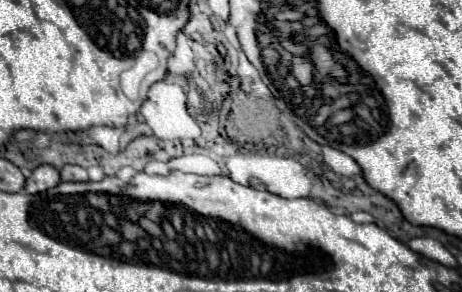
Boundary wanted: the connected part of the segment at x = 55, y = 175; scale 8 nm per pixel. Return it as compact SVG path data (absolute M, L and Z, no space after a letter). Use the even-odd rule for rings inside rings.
M41 164L27 178L25 192L27 194L37 194L37 192L45 192L45 190L57 186L57 184L59 184L59 172L49 164Z

